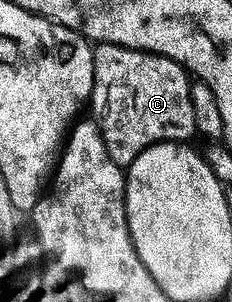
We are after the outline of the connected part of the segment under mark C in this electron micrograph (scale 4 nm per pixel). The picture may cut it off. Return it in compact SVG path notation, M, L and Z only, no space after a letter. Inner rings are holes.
M96 45L94 49L94 91L90 102L90 113L96 126L100 128L102 139L106 143L106 151L114 163L127 167L155 145L169 143L188 143L191 137L197 136L194 119L194 103L192 102L193 78L188 70L178 63L153 53L143 53L137 49L127 49L117 45Z

